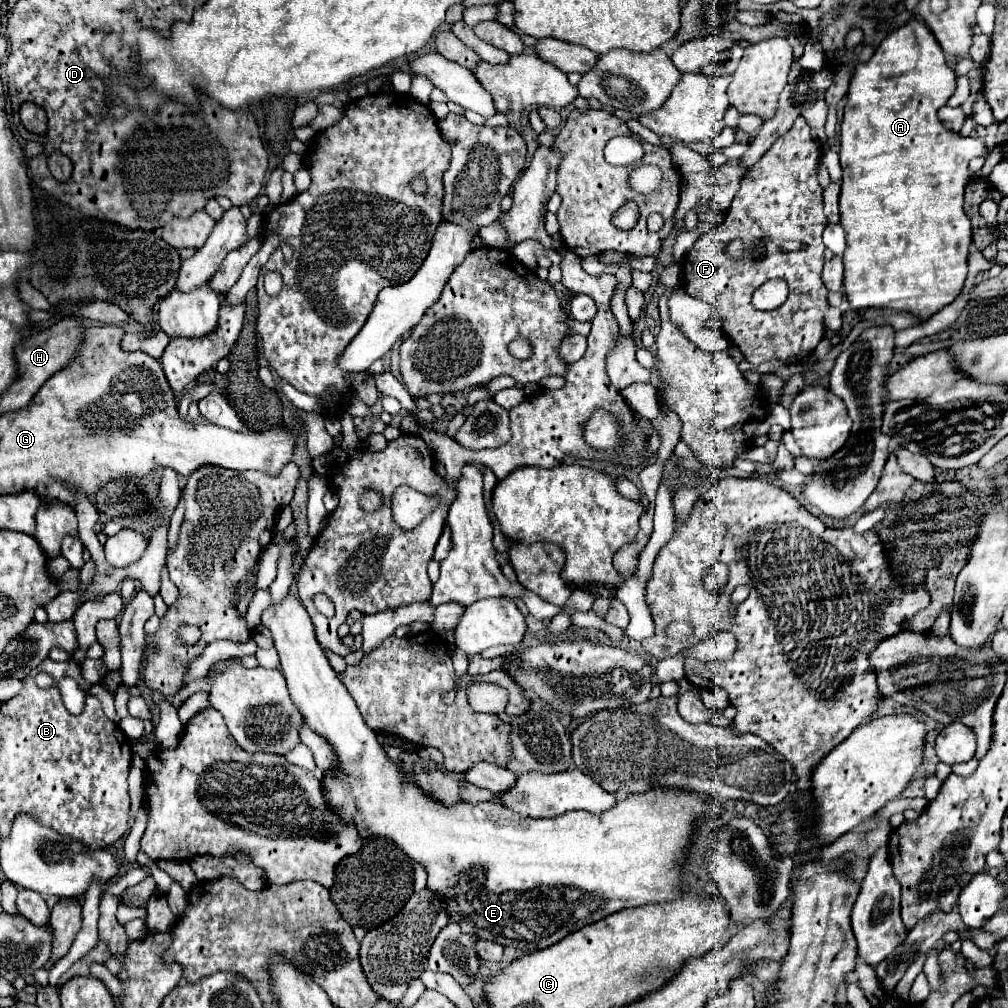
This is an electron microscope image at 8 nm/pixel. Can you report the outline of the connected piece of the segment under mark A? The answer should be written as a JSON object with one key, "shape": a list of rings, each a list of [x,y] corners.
{"shape":[[[910,19],[904,27],[890,33],[884,43],[876,49],[872,59],[868,63],[860,63],[856,67],[856,73],[850,81],[848,89],[848,103],[844,111],[844,121],[840,127],[840,163],[842,163],[842,191],[840,191],[840,225],[846,233],[846,251],[844,251],[844,293],[850,301],[850,307],[854,311],[864,309],[896,309],[896,311],[908,311],[918,321],[928,321],[934,313],[950,305],[964,287],[966,275],[968,275],[968,251],[972,245],[972,223],[962,207],[964,203],[964,189],[970,181],[968,161],[972,157],[988,157],[988,147],[980,137],[962,137],[958,133],[946,131],[942,121],[938,119],[938,109],[946,105],[950,95],[956,89],[956,75],[948,67],[942,49],[938,47],[938,41],[930,33],[930,29],[924,27],[922,21]]]}

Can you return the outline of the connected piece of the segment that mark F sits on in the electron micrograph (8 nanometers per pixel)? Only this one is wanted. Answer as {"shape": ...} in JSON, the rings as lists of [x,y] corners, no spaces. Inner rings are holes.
{"shape":[[[802,117],[796,119],[794,127],[782,135],[768,151],[766,155],[748,169],[748,173],[742,179],[742,187],[736,193],[722,227],[710,229],[704,233],[690,253],[686,253],[684,259],[684,289],[688,295],[694,295],[706,303],[710,303],[712,313],[720,313],[724,317],[724,333],[726,337],[738,345],[742,355],[748,363],[760,365],[764,361],[770,361],[774,357],[786,361],[786,363],[798,363],[806,359],[810,353],[814,353],[816,345],[824,337],[824,313],[828,309],[828,291],[820,279],[822,265],[824,265],[824,243],[822,243],[822,231],[828,225],[828,219],[822,213],[824,201],[822,201],[822,187],[816,179],[816,165],[820,163],[820,143],[816,143],[810,137],[810,127]],[[740,237],[744,241],[744,255],[742,259],[730,259],[724,249],[726,245]],[[780,277],[788,283],[788,299],[782,307],[774,311],[758,311],[752,305],[752,293],[766,283],[768,279]]]}

